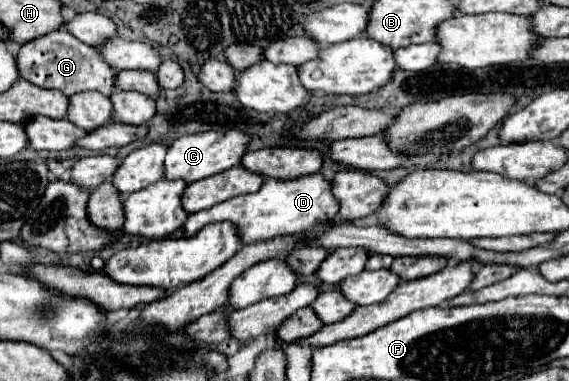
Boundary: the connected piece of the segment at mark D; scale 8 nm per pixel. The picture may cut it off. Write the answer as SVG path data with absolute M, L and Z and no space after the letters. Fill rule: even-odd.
M309 174L297 180L265 178L263 186L255 194L229 198L217 206L199 210L197 214L189 214L183 226L183 236L193 236L203 226L213 222L233 222L233 226L237 224L237 232L243 244L267 242L275 236L303 234L319 224L325 224L337 216L337 210L339 202L331 194L331 180L327 182L327 178L321 174Z

